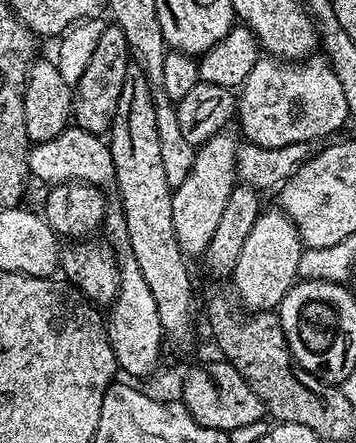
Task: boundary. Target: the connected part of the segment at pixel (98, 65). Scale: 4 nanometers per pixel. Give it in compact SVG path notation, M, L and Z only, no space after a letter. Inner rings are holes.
M108 23L101 38L97 38L97 47L89 57L89 66L85 74L73 85L73 120L86 132L103 134L108 131L117 114L117 98L121 98L121 86L125 86L131 47L125 34L114 24Z

